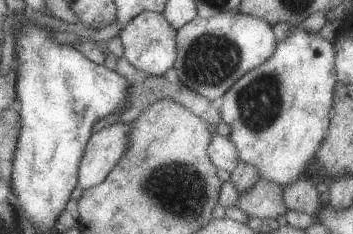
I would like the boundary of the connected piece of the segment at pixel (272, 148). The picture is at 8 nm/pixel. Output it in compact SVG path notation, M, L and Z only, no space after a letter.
M292 26L285 38L275 43L273 54L261 66L245 72L222 96L219 116L230 128L228 137L237 150L238 162L255 166L260 179L279 186L303 179L305 168L315 159L319 144L327 136L336 81L331 41L320 38L318 33L311 34Z

